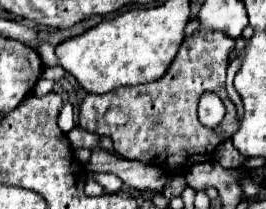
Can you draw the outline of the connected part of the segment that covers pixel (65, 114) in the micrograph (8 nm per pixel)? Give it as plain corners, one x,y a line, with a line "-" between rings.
69,102
63,104
63,108
59,112
59,128
61,128
63,134
67,134
67,132
71,132
75,128
75,122
73,122
73,106

